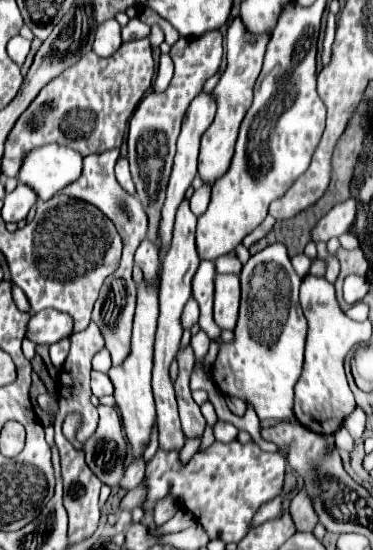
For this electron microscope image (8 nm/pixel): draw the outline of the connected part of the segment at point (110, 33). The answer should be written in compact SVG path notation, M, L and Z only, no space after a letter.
M109 19L105 23L101 23L95 31L95 39L93 39L93 51L99 57L109 57L113 55L119 47L121 47L121 27L115 19Z

